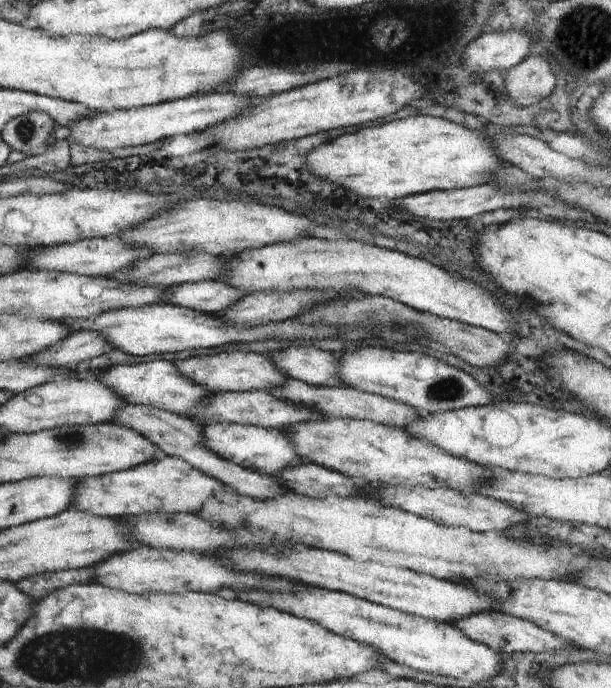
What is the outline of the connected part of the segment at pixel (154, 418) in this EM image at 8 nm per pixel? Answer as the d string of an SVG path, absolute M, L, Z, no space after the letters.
M123 401L122 409L120 409L119 412L115 414L114 422L110 423L132 429L134 430L134 432L145 436L148 440L150 440L150 442L152 442L152 444L155 444L157 450L161 453L185 460L186 462L188 462L188 464L190 464L190 466L196 467L204 474L218 479L226 487L230 487L234 492L242 494L242 496L265 499L270 498L276 493L282 494L286 492L286 488L279 485L274 476L261 475L257 472L254 472L252 469L247 469L243 466L234 464L232 461L222 458L220 455L213 453L210 449L205 447L203 443L203 427L198 426L196 423L193 422L192 419L189 419L188 417L183 417L179 414L174 414L153 406L137 405L134 403Z

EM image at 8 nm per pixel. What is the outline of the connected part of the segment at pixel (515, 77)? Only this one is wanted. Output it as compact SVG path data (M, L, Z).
M526 56L520 64L506 72L506 92L518 106L536 104L546 98L555 87L555 76L546 59L539 56Z

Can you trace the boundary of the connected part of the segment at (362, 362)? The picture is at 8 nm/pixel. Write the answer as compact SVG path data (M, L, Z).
M370 346L360 350L342 350L338 360L340 385L394 399L426 414L484 406L494 401L487 389L478 384L472 375L418 351L403 352L384 346Z

